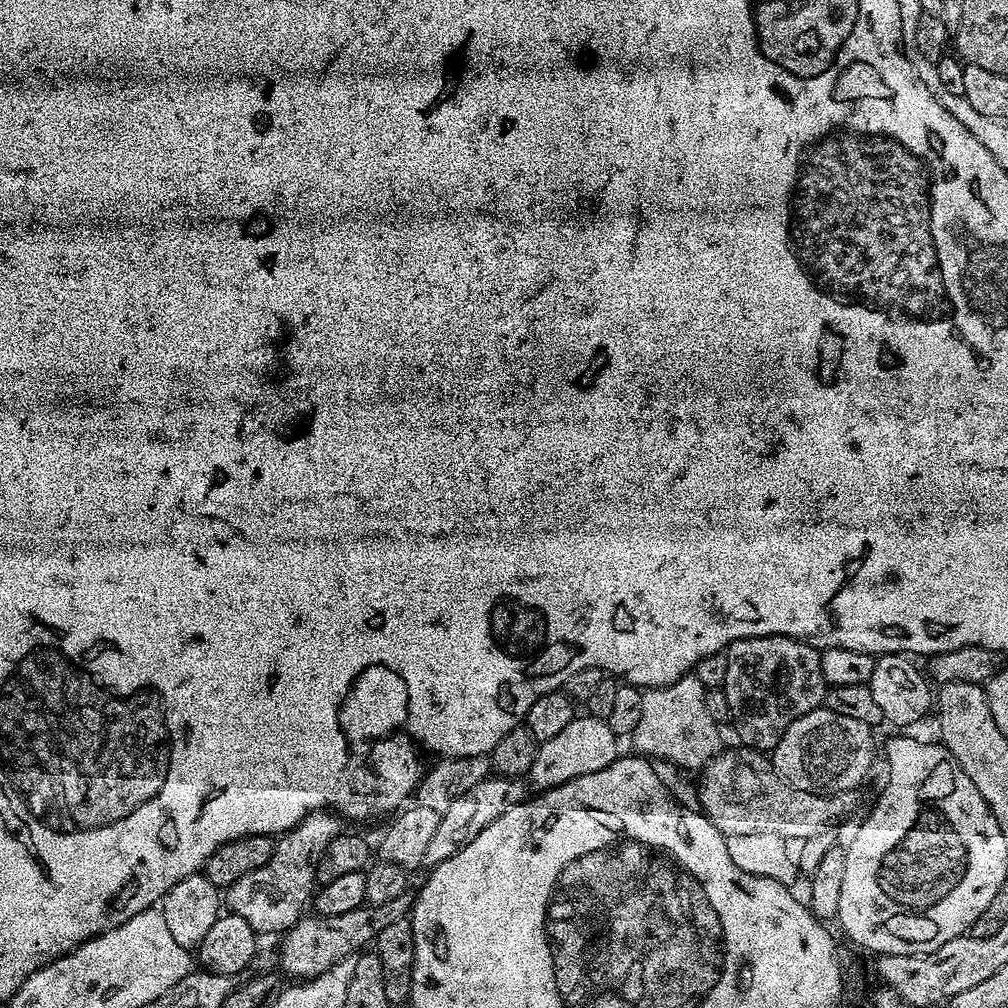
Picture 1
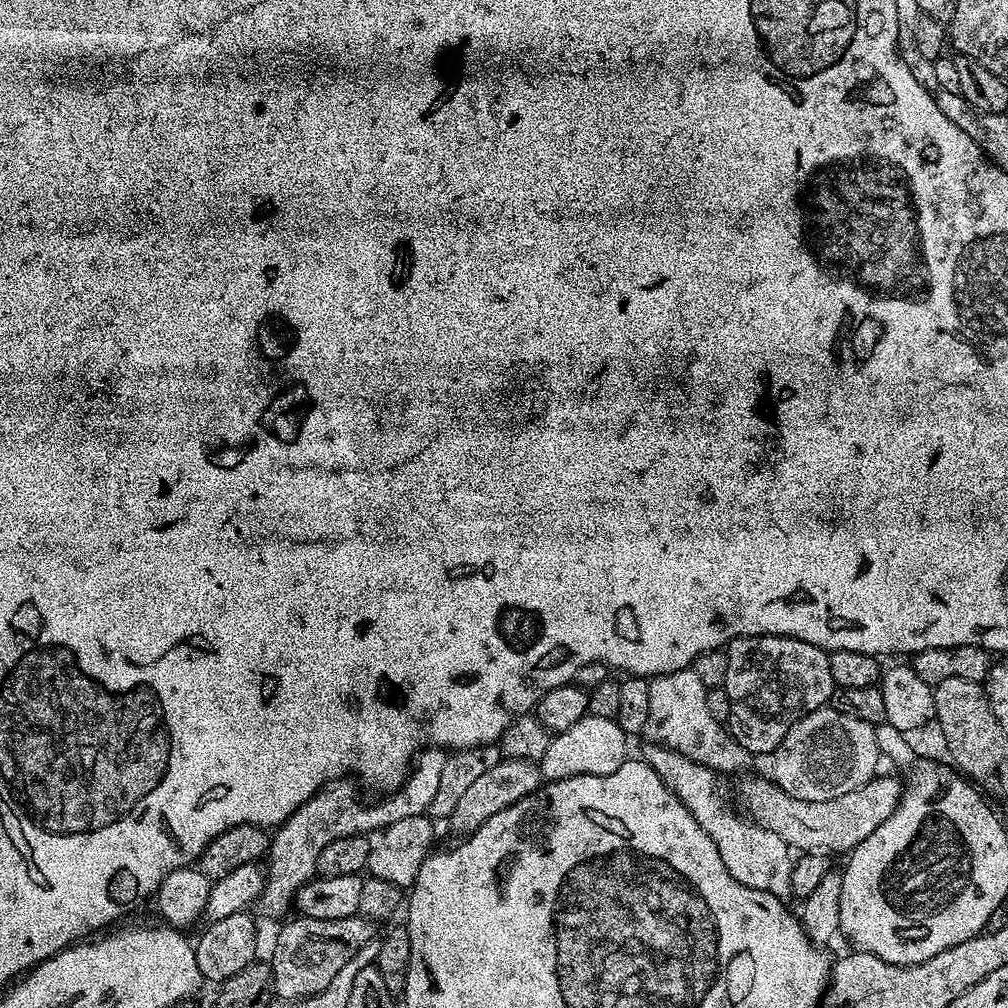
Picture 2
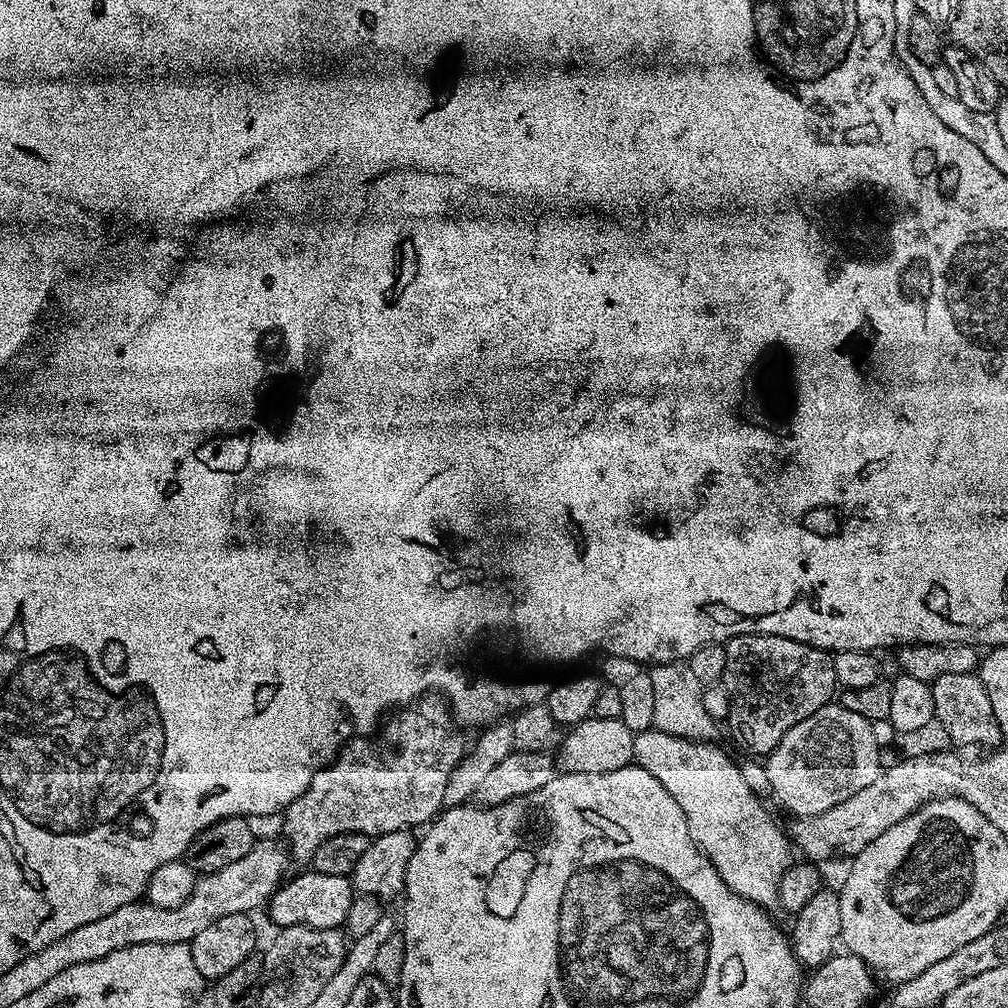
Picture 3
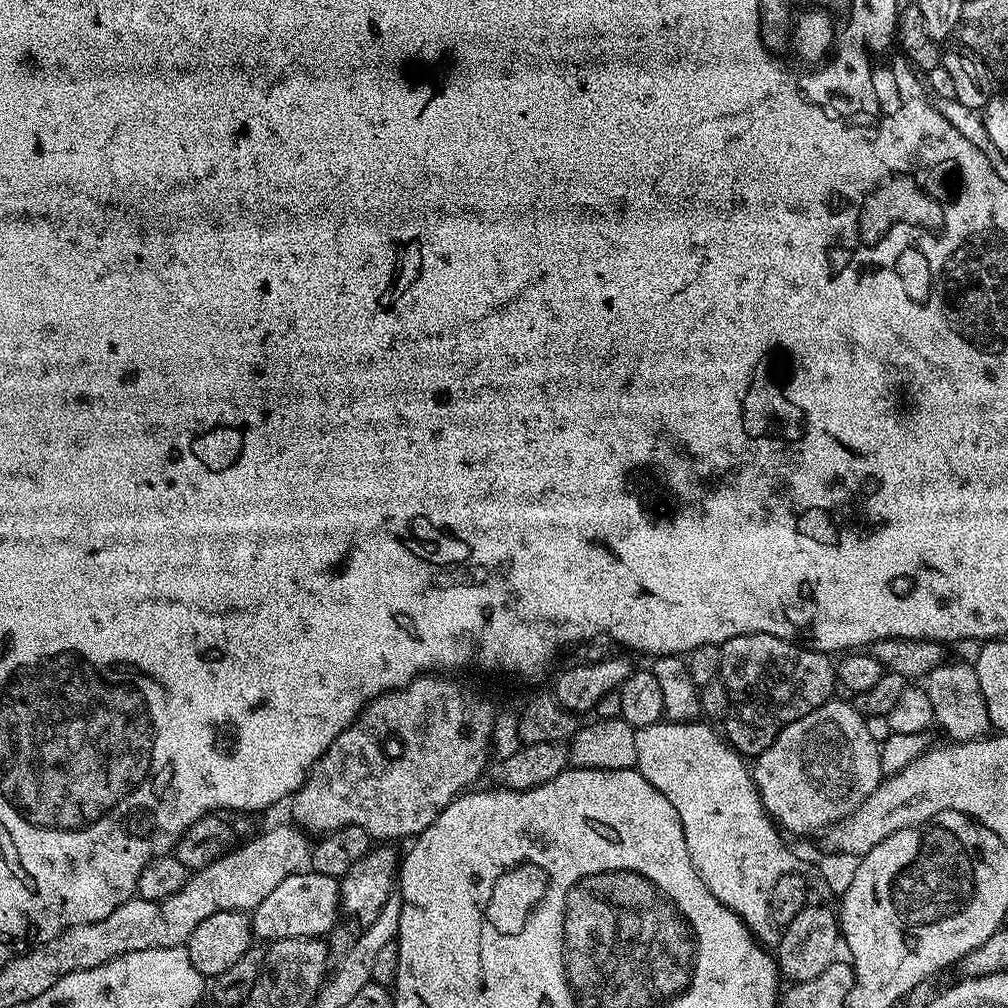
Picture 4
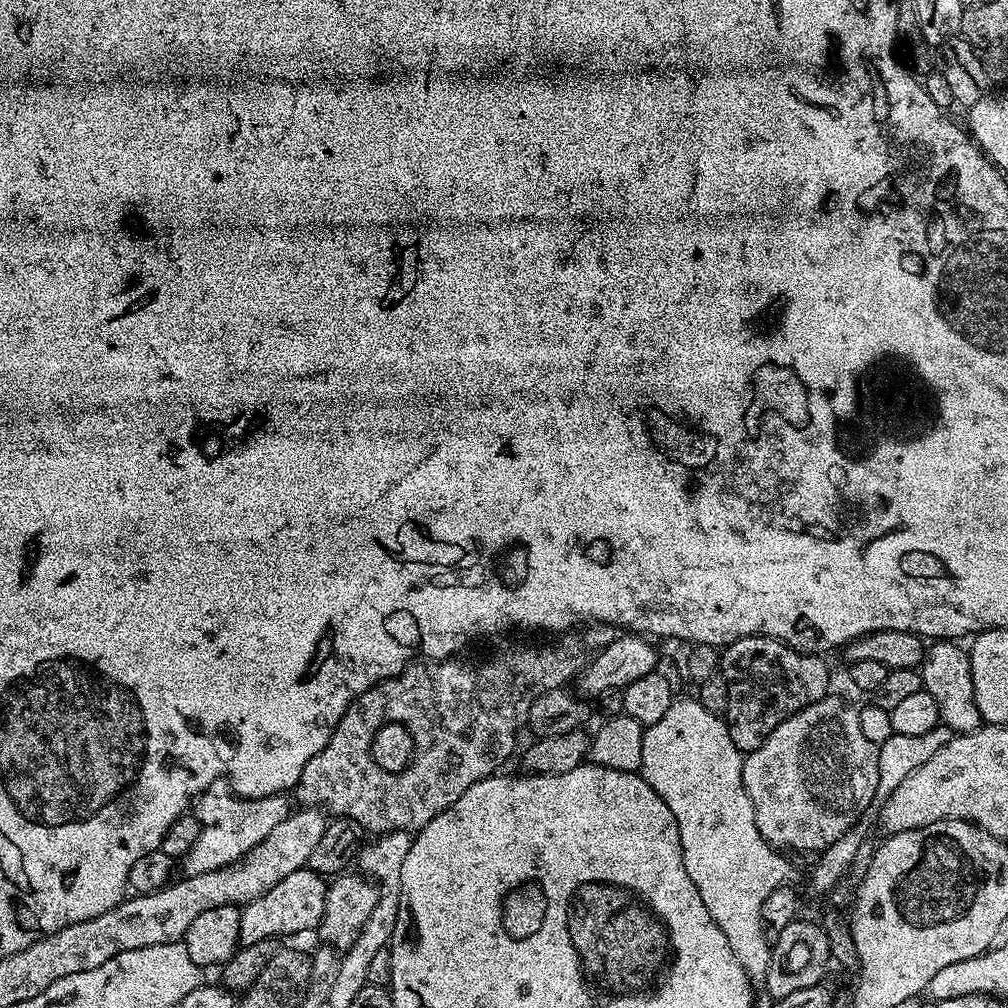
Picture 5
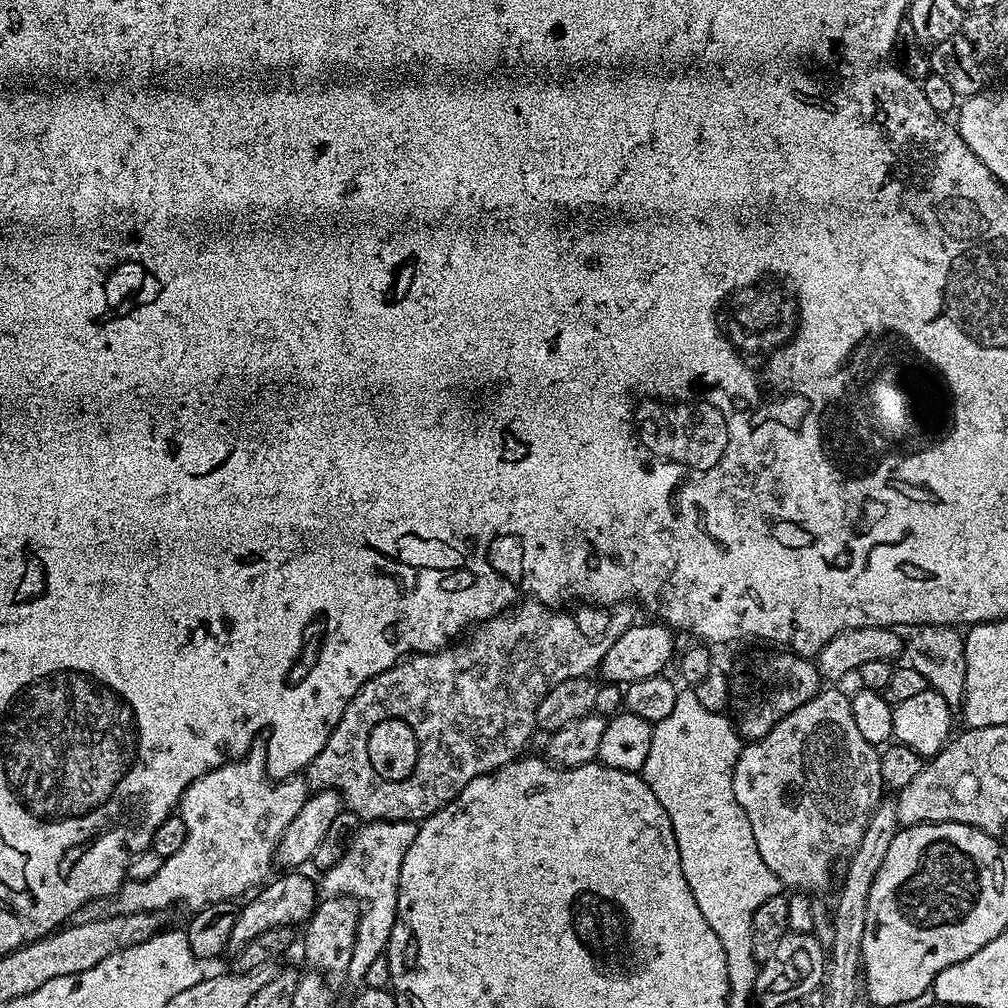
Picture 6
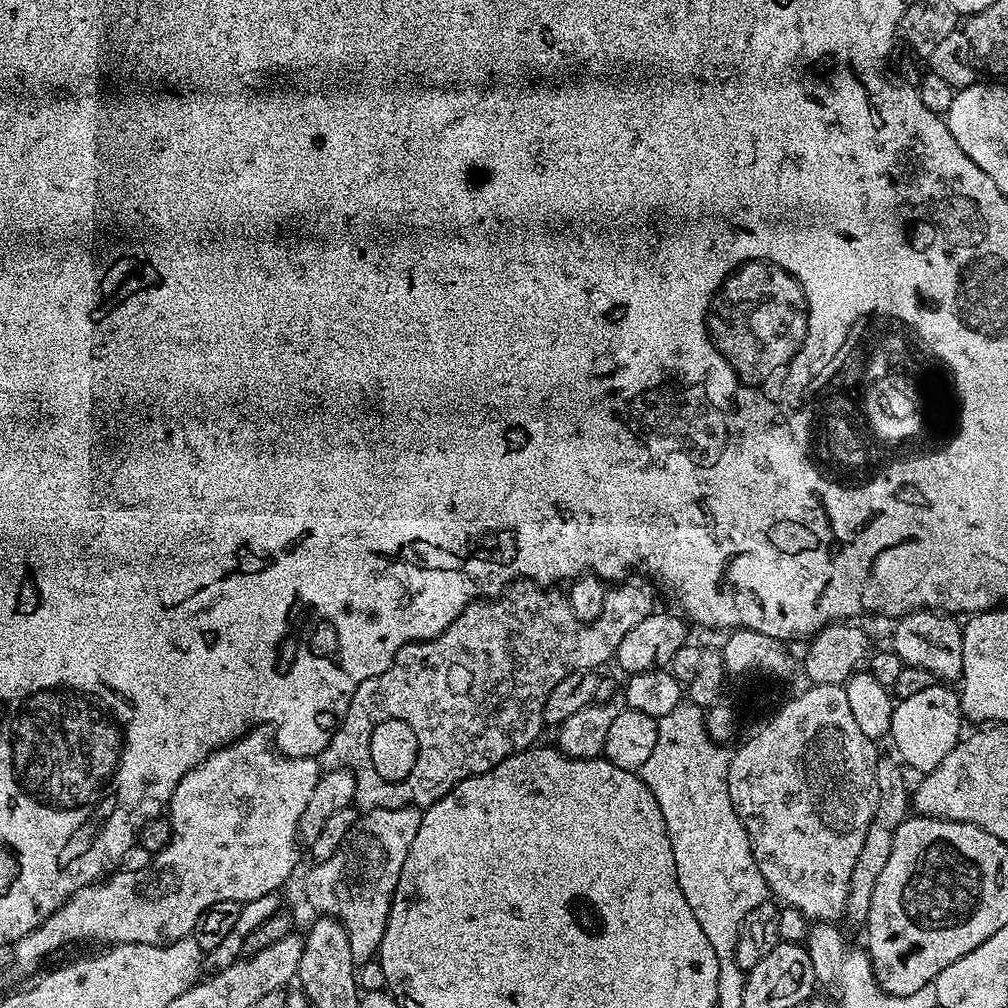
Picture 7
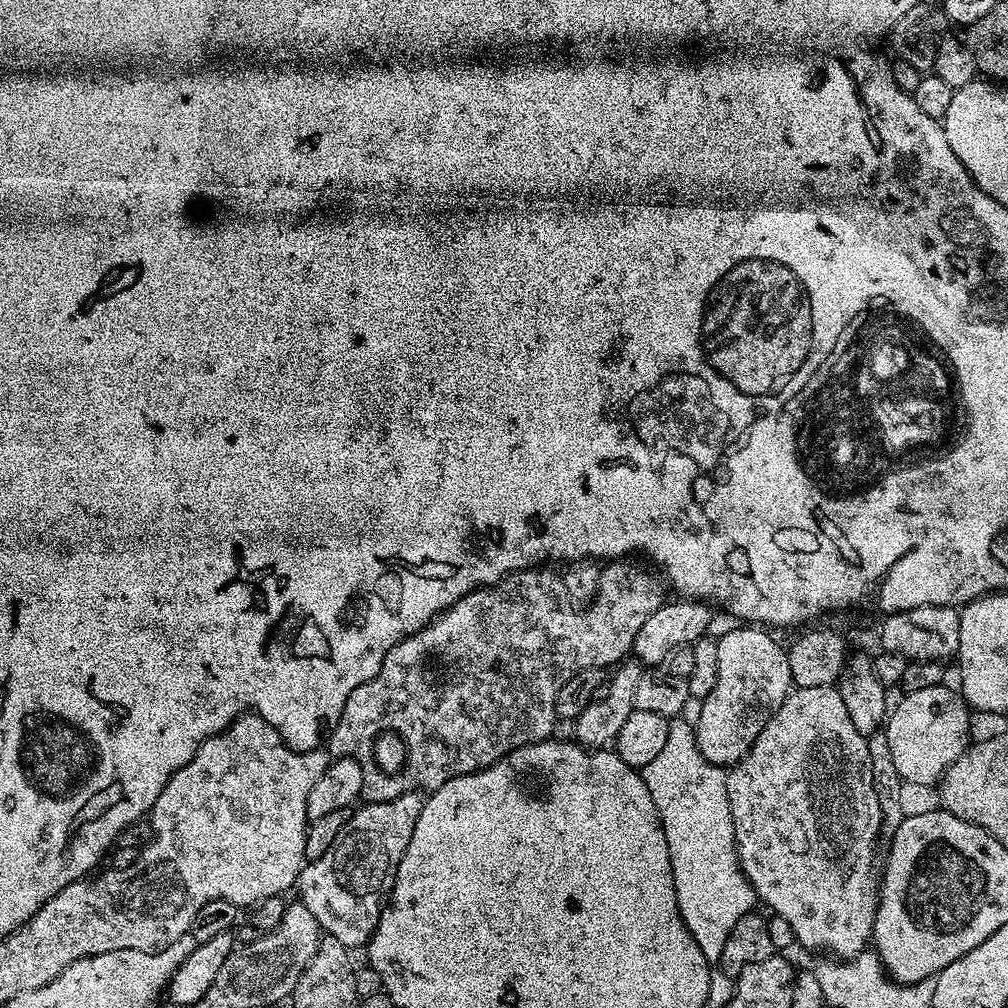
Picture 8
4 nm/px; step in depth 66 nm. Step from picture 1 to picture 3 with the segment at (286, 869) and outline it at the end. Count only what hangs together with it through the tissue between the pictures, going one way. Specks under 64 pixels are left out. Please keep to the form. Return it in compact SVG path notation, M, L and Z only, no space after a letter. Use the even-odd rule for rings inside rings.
M425 694L413 704L393 711L383 721L383 728L388 736L400 736L397 752L380 756L371 739L347 741L336 753L335 760L318 769L310 786L284 809L283 839L293 861L311 861L314 850L326 838L334 838L334 834L357 832L375 838L391 831L416 830L419 824L427 825L440 815L446 782L466 753L464 736L460 733L463 731L454 723L448 701L439 694ZM426 742L428 754L422 754Z

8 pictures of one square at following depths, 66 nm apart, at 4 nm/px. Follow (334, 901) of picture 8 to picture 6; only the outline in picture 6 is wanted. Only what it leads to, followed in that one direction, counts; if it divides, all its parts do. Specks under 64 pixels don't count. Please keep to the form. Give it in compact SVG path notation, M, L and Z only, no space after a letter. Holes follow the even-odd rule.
M369 820L361 823L342 858L338 858L334 866L323 869L321 876L324 877L318 880L319 891L325 897L347 896L362 902L357 937L354 938L354 954L350 954L346 977L349 985L359 985L366 969L387 953L396 921L398 874L402 870L402 858L406 858L406 850L410 850L410 845L414 843L417 827L415 820Z

